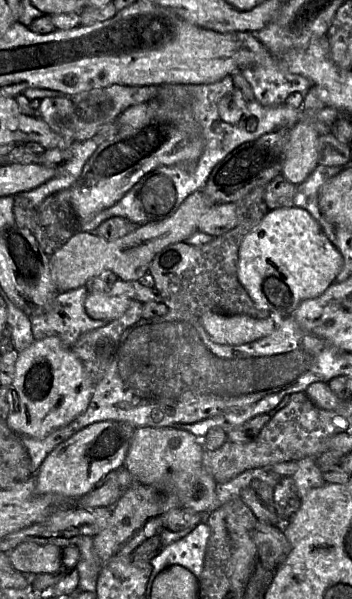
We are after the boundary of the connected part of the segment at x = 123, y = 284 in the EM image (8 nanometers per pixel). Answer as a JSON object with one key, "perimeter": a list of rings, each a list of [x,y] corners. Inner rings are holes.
{"perimeter":[[[119,279],[108,291],[90,292],[84,306],[92,319],[111,322],[119,319],[134,299],[134,282]]]}

